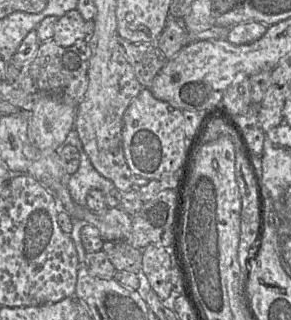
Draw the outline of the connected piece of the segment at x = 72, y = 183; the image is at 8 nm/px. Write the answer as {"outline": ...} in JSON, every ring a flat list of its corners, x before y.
{"outline":[[75,129,69,133,65,144,75,146,80,154,80,166,76,173,67,176,67,187,73,201,85,207,87,205,86,198,90,190,97,189,105,194,115,186,93,167]]}

